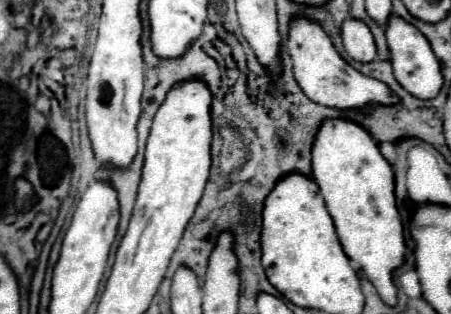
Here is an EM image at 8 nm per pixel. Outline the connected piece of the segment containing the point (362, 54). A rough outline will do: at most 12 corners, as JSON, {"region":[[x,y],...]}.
{"region":[[347,19],[341,29],[345,51],[361,63],[377,59],[369,27]]}

